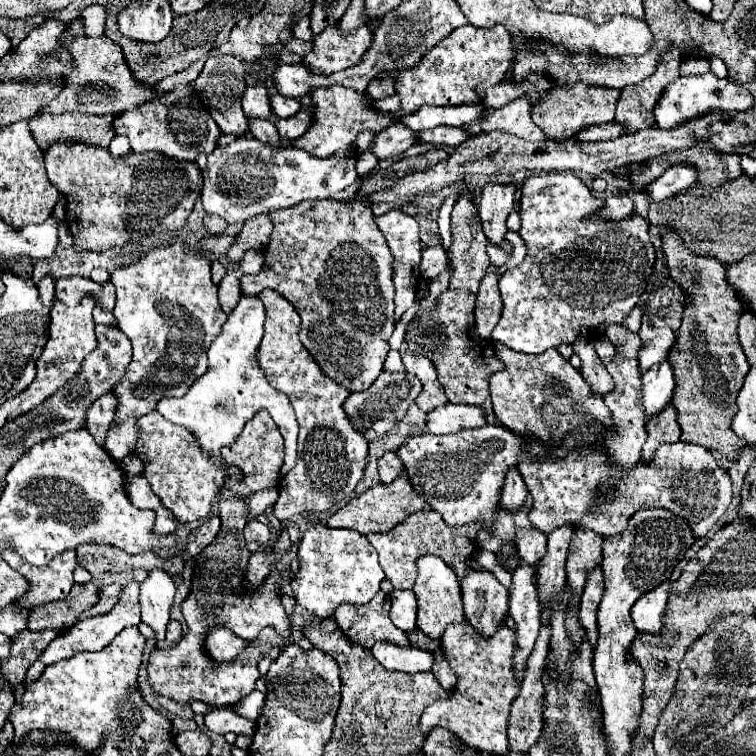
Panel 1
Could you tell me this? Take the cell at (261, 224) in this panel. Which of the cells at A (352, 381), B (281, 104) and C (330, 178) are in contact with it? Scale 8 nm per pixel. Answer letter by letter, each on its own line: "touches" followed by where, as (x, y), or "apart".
A: touches (271, 230)
B: apart
C: touches (253, 216)

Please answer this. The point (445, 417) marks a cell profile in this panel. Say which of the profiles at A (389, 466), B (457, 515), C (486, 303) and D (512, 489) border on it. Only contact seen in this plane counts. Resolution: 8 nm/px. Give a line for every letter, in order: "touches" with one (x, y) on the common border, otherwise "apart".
A: apart
B: touches (458, 431)
C: apart
D: apart

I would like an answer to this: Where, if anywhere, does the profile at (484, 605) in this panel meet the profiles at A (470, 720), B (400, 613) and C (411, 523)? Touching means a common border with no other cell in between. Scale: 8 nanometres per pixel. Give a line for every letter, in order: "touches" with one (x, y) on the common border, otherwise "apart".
A: touches (479, 632)
B: apart
C: touches (465, 574)

